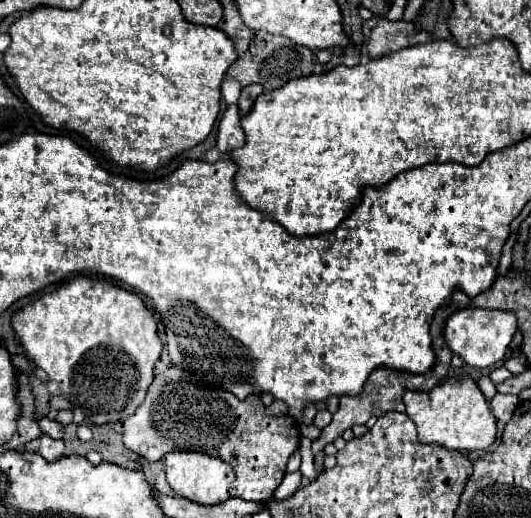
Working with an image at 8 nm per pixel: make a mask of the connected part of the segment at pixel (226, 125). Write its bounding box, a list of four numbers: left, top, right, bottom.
[217,104,245,154]

